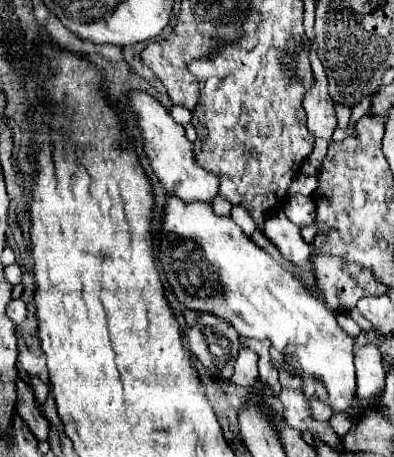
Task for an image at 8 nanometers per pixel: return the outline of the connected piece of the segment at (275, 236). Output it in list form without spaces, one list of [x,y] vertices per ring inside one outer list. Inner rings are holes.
[[[284,211],[266,217],[266,225],[262,225],[262,233],[278,247],[284,259],[294,263],[308,263],[312,257],[312,247],[302,239],[300,227],[294,225]]]

